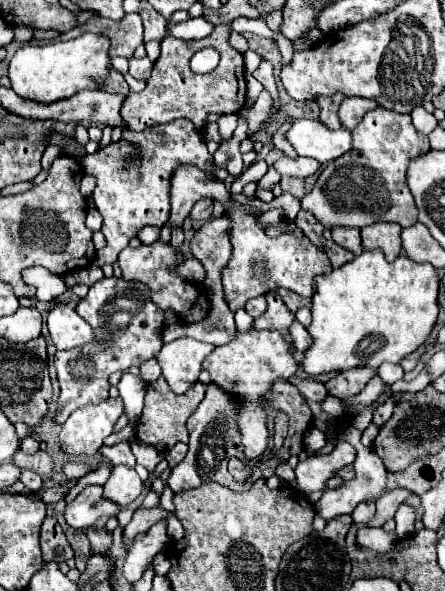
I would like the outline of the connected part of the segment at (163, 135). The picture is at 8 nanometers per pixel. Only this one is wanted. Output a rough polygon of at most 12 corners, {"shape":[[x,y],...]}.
{"shape":[[188,120],[124,130],[84,156],[112,264],[144,226],[164,226],[176,168],[214,178]]}

